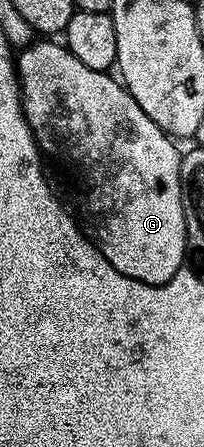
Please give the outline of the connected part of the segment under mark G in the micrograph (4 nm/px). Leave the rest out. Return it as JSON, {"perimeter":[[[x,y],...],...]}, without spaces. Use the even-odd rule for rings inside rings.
{"perimeter":[[[35,40],[17,54],[16,72],[18,74],[18,87],[22,94],[22,114],[26,116],[26,122],[30,124],[30,129],[34,133],[34,140],[38,142],[39,150],[43,154],[59,153],[64,160],[70,161],[71,167],[74,168],[74,173],[78,176],[78,185],[82,188],[82,213],[86,216],[87,225],[85,225],[85,228],[88,230],[94,245],[104,255],[104,259],[108,259],[108,263],[112,263],[112,267],[116,267],[116,271],[120,271],[120,275],[143,281],[149,285],[162,285],[178,274],[178,270],[183,268],[188,257],[186,251],[186,220],[184,219],[184,207],[182,206],[182,180],[180,179],[183,154],[178,153],[177,147],[174,146],[177,145],[175,138],[162,132],[159,125],[152,123],[152,119],[148,119],[148,115],[144,115],[140,103],[136,103],[136,99],[132,99],[132,95],[126,90],[121,80],[114,78],[113,81],[109,72],[101,73],[100,71],[92,71],[92,67],[84,67],[84,63],[80,63],[80,59],[76,59],[76,55],[72,55],[65,44],[58,42],[57,45],[54,41],[57,40]]]}

